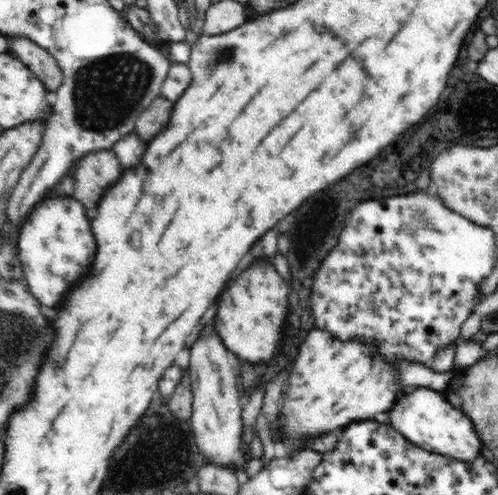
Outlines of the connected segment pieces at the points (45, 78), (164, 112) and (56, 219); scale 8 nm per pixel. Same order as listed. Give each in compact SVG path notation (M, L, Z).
M8 37L7 41L12 54L43 82L48 93L53 96L63 77L56 59L46 49L26 37Z
M161 94L156 97L138 117L135 124L135 132L150 142L164 128L173 109L173 102Z
M46 197L33 206L19 228L17 251L23 268L22 279L25 280L29 293L45 309L50 306L52 310L58 306L60 298L68 292L68 286L72 286L76 278L82 278L88 272L88 266L94 258L96 242L84 211L84 205L76 202L74 197Z

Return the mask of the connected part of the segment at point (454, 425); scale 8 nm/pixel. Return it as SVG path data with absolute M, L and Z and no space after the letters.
M418 387L395 402L389 410L389 418L390 425L408 442L431 453L448 455L448 457L466 462L482 455L480 449L482 440L474 431L472 421L452 406L443 392L437 392L432 388Z

